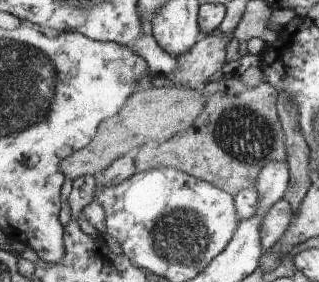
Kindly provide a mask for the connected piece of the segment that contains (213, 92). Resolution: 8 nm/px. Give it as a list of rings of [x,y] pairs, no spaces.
[[[239,76],[223,77],[213,82],[205,83],[200,89],[207,93],[206,106],[194,120],[194,124],[182,135],[174,136],[161,144],[143,145],[134,154],[137,173],[158,168],[174,168],[189,176],[210,182],[220,189],[237,196],[239,191],[255,187],[259,172],[271,161],[286,160],[286,137],[278,116],[277,100],[279,92],[267,81],[262,80],[255,88],[247,88]]]

